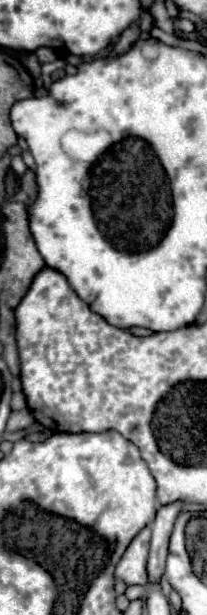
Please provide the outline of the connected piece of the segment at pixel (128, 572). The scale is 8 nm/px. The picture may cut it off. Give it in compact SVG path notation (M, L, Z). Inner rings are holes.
M144 527L128 545L124 557L116 565L116 579L122 579L126 585L146 585L146 559L148 559L150 527Z

